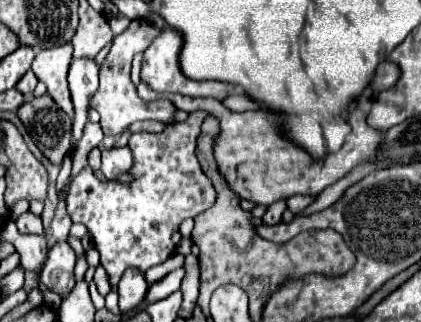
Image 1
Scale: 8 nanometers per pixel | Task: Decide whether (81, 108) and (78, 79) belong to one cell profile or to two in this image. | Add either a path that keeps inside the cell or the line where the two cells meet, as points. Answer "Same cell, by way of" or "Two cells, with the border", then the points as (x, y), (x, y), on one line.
Same cell, by way of (79, 94)

